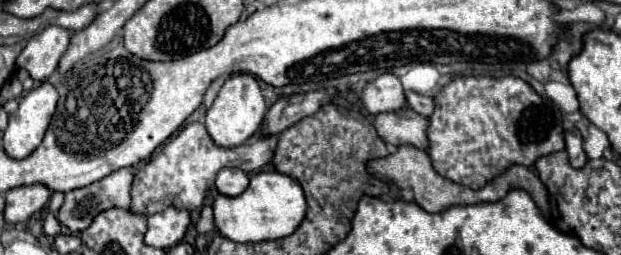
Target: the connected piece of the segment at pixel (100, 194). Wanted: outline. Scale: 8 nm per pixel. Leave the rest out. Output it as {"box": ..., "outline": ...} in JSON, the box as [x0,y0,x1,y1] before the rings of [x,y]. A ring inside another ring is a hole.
{"box":[57,168,133,234],"outline":[[[121,168],[89,186],[71,190],[65,194],[65,202],[59,208],[57,220],[61,224],[65,224],[73,234],[81,234],[85,228],[89,228],[89,224],[95,220],[97,214],[101,214],[103,210],[109,208],[129,208],[131,206],[131,182],[133,182],[133,172],[129,168]]]}

